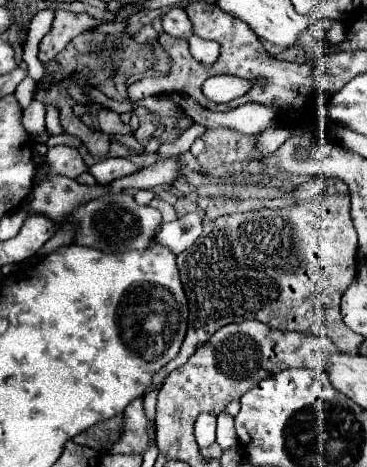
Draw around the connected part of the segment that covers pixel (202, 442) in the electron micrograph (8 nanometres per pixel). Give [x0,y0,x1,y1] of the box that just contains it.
[195,413,215,447]

